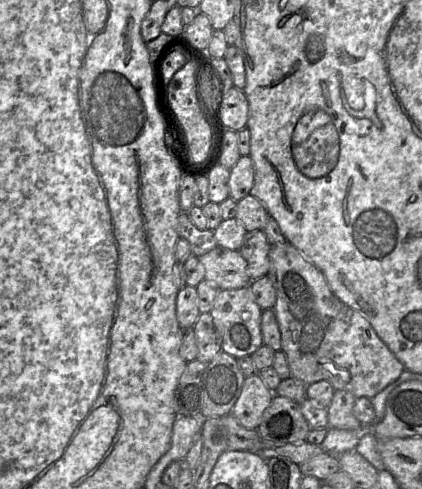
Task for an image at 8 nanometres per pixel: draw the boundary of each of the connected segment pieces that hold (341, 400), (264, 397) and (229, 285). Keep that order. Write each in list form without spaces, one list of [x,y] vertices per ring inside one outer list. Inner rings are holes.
[[[335,390],[328,411],[328,425],[343,430],[357,430],[363,425],[353,414],[356,397],[347,390]]]
[[[254,373],[245,378],[231,414],[246,429],[257,429],[273,395],[274,392],[267,387],[260,375]]]
[[[217,245],[198,259],[204,269],[205,280],[215,285],[218,290],[239,289],[250,284],[247,263],[239,250]]]

